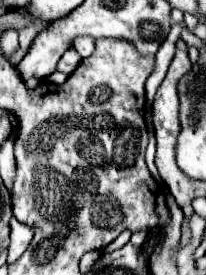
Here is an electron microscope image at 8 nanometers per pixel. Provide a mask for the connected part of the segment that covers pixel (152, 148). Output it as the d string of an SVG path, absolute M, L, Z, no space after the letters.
M148 128L148 136L150 136L150 142L148 142L148 148L146 148L146 164L148 164L148 170L150 174L160 182L160 176L156 172L156 166L154 166L154 152L156 152L156 138L154 138L154 130Z

